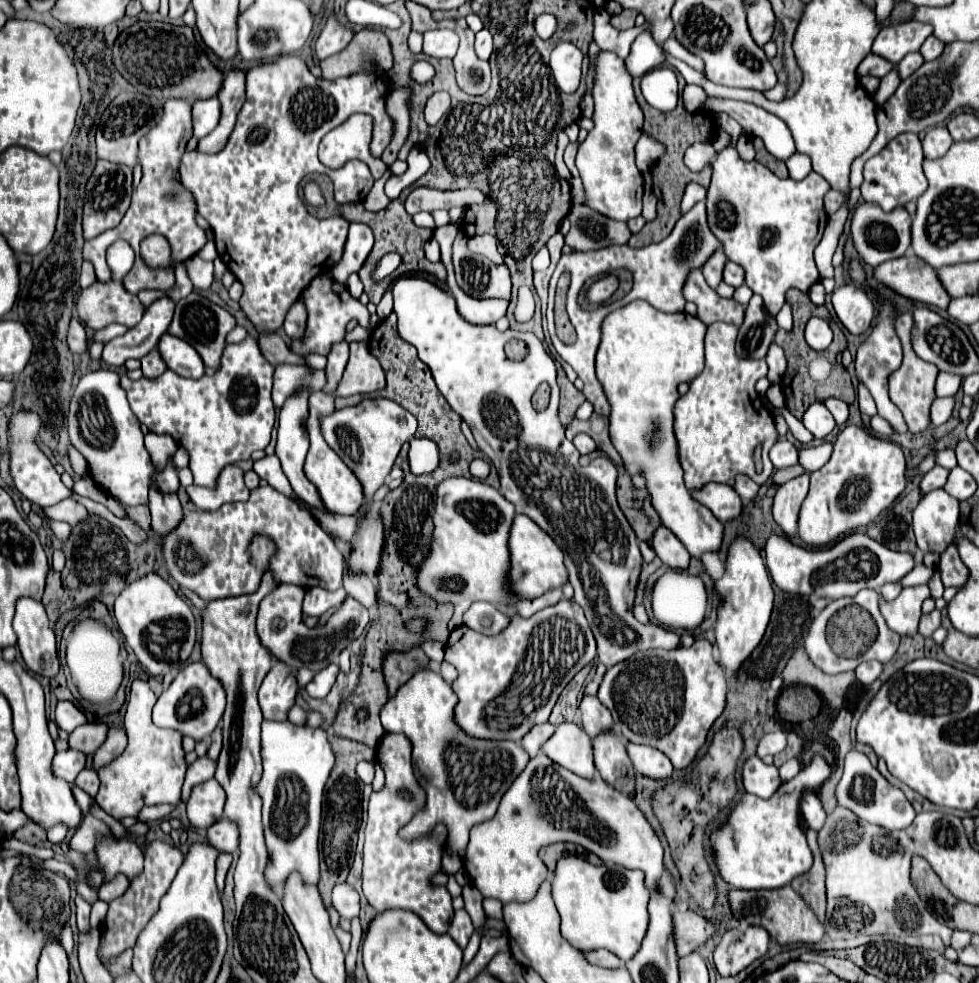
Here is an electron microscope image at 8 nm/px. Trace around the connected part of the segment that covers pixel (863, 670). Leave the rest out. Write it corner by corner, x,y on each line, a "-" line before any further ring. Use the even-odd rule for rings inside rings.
874,660
874,662
862,662
858,668
856,668
856,678
862,682
862,684
872,684
880,678
884,670
884,664

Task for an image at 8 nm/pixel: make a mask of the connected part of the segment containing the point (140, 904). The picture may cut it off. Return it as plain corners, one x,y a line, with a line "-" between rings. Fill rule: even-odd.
154,840
148,842
144,848
144,872
132,880
130,888
120,896
114,898
110,902
106,920
102,924
102,944
100,944
100,956
108,958
108,956
116,956
120,952
124,952
126,948
134,948
138,934
142,932
142,928
148,924
148,920
158,912
158,904
160,898
168,892
178,868
184,862
184,854
162,840

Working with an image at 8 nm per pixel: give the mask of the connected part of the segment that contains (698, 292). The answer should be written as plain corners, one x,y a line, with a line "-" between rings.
694,270
688,276
684,286
684,298
698,306
698,318
704,324
712,322
730,322
734,326
742,326
744,320
744,306
732,298
722,298
714,288
710,288
700,270

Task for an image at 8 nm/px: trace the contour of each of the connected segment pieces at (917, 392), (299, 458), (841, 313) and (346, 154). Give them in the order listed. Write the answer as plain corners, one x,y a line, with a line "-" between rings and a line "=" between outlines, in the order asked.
904,312
896,318
896,332
902,340
902,348
904,348
904,360
902,366
892,372
892,376
888,378
888,386
890,386
890,400
900,408
900,412
904,414
904,420
908,424
910,432
924,432
930,428
930,406
936,400
936,376
938,376
938,368
930,362
924,362
922,358
916,356
916,352
912,350
912,314
=
298,392
298,394
294,394
292,398
286,400
286,404
284,404
282,410
280,410
276,456
278,456
280,462
282,462
284,474
288,476
294,494
296,494
302,502
306,502
308,506
312,506
312,508
316,508
316,510
322,510
322,512
328,512
326,508
322,508
322,500
318,500
318,490
316,490
314,484
304,476
304,470
302,470
302,464
304,464
304,458
306,458
306,452
308,452
308,434
306,434
306,428
304,428
306,416
308,416
308,392
=
854,284
840,286
832,294
832,304
836,316
850,334
860,336
870,328
874,318
874,304
862,288
854,288
=
362,113
350,116
320,142
322,164
326,164
328,168
340,168
348,160
358,158
368,164
374,178
380,178
388,166
382,162
382,158
376,158
370,152
372,129
371,116

